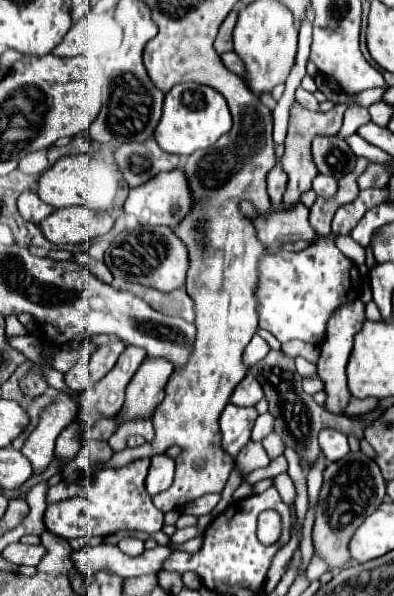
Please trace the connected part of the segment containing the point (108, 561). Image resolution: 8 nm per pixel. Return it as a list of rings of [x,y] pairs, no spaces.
[[[85,545],[81,551],[75,551],[71,559],[83,575],[89,575],[89,579],[105,567],[123,577],[137,577],[145,571],[145,551],[139,557],[127,557],[117,545]]]

